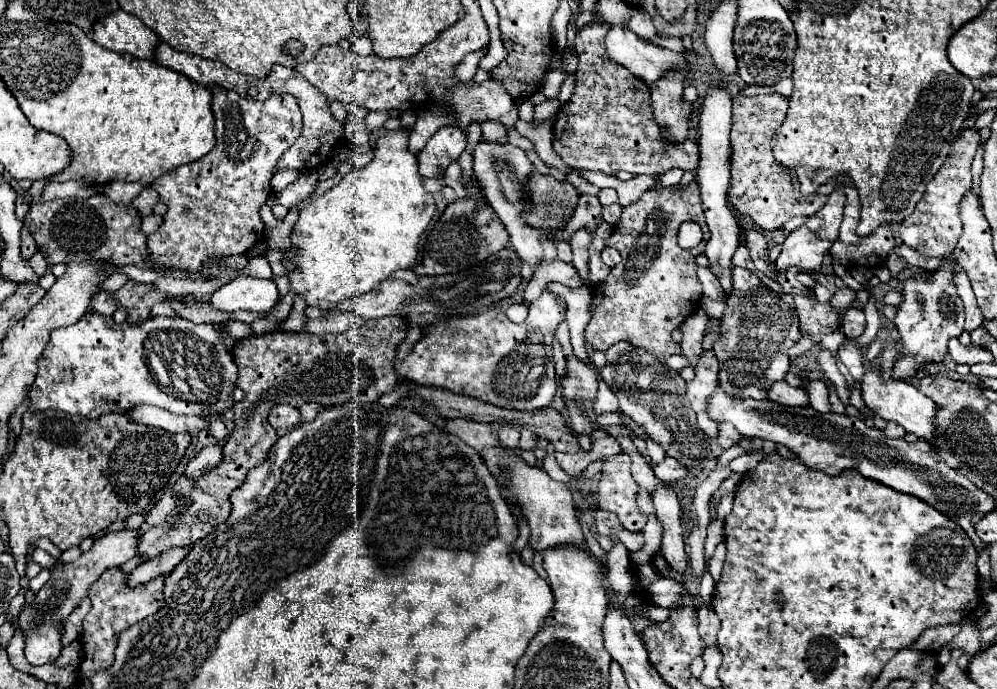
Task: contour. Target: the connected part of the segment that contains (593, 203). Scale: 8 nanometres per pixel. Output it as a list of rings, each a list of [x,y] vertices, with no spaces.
[[[581,195],[579,197],[579,203],[575,207],[575,213],[571,217],[571,221],[567,223],[565,227],[565,241],[579,229],[589,229],[589,231],[595,231],[599,225],[603,223],[603,217],[601,217],[601,203],[597,197],[591,197],[591,195]]]

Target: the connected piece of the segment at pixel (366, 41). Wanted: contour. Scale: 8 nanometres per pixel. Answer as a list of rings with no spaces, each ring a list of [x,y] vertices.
[[[367,35],[355,39],[355,43],[351,45],[351,51],[359,53],[359,55],[371,55],[371,53],[373,53],[373,51],[371,51],[371,39],[369,39]]]

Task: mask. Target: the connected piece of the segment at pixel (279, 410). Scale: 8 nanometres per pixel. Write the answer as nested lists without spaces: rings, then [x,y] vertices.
[[[279,405],[273,411],[269,411],[269,415],[271,415],[271,427],[275,427],[275,429],[289,429],[289,427],[297,427],[301,423],[299,409],[295,409],[291,405]]]

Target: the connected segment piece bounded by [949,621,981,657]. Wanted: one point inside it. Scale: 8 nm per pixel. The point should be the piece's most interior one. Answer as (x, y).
(969, 639)

